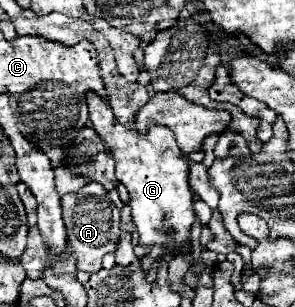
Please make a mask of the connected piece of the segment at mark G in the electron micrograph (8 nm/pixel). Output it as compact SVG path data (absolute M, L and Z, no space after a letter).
M94 92L86 94L88 108L90 108L90 122L96 134L104 140L104 150L112 154L116 162L116 178L122 182L130 192L130 208L132 208L132 220L136 224L136 232L140 234L142 246L168 246L168 232L172 232L172 238L176 242L178 254L184 256L184 260L194 268L196 274L202 272L204 264L200 260L192 258L192 240L190 240L190 228L196 222L194 212L194 192L188 184L188 158L180 152L176 138L168 128L150 128L146 136L140 132L132 132L120 122L116 122L114 112L110 110L108 102L100 100Z

